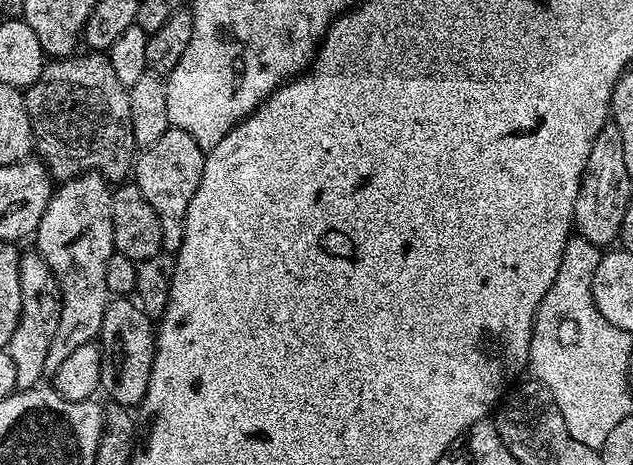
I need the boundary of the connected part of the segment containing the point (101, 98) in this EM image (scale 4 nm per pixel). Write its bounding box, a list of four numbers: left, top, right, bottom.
[26,52,137,184]

